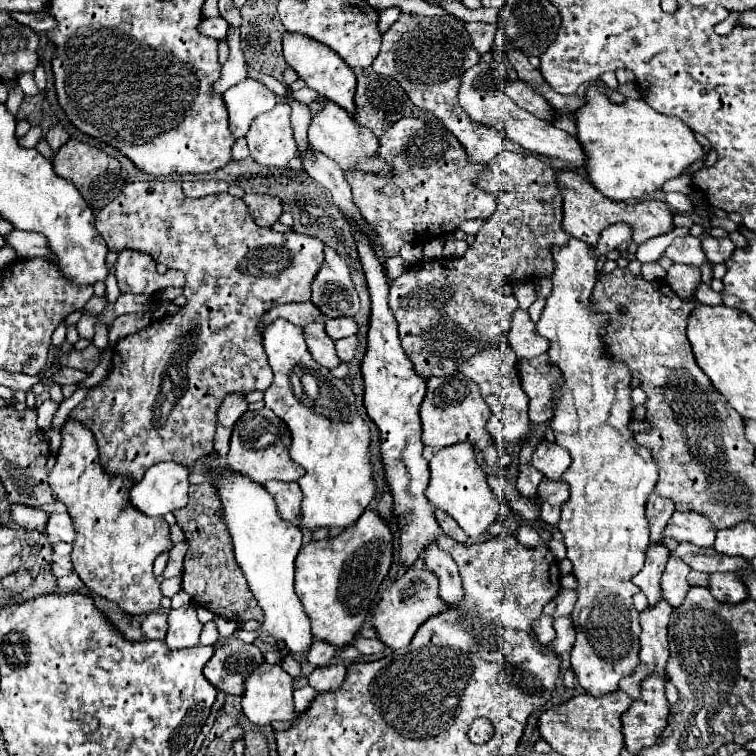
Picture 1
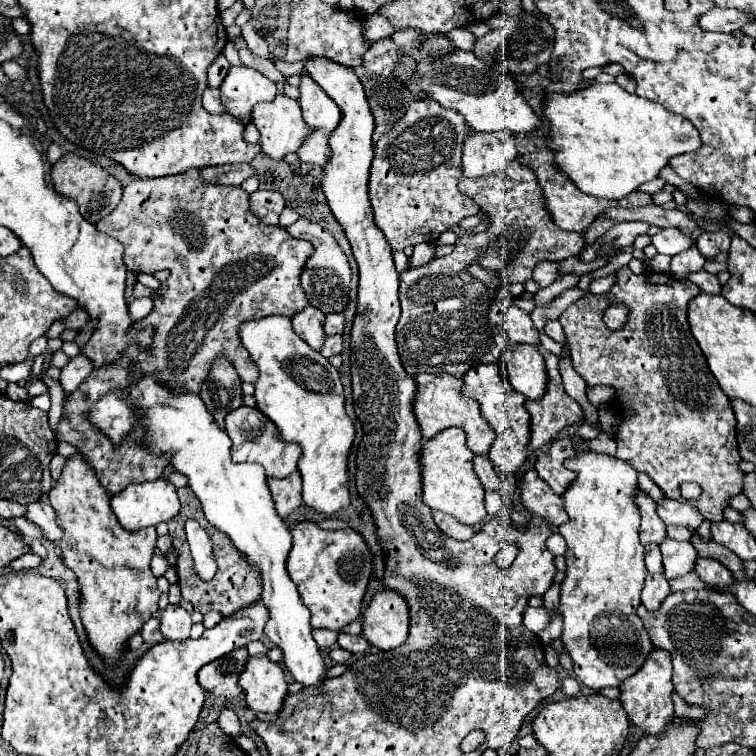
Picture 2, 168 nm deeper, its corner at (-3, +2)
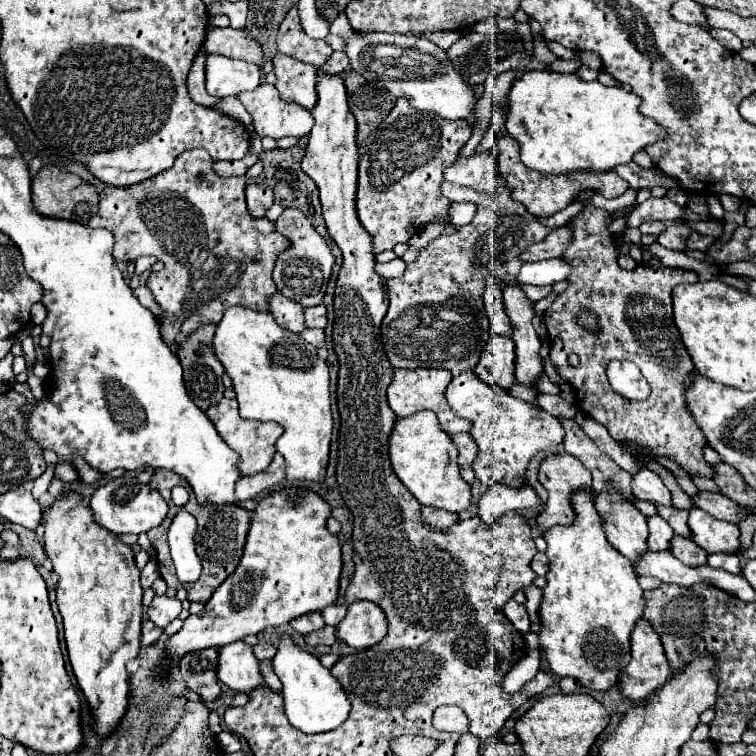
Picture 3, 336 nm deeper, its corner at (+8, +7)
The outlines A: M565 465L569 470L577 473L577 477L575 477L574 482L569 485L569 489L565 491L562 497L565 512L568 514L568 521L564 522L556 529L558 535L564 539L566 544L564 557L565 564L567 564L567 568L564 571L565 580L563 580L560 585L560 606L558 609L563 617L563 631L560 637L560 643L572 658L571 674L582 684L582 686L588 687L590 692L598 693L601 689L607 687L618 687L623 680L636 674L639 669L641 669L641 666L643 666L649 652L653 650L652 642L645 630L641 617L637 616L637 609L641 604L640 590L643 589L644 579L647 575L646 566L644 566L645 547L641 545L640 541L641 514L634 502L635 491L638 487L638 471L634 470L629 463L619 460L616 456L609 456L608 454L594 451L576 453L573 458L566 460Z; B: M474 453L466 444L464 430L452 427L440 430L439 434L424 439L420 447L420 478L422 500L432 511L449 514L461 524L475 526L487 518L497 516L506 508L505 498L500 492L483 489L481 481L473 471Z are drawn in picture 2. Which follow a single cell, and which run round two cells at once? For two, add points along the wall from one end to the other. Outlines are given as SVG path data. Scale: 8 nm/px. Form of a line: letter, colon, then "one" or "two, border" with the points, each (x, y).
A: one
B: two, border (484, 489), (484, 508), (488, 517)

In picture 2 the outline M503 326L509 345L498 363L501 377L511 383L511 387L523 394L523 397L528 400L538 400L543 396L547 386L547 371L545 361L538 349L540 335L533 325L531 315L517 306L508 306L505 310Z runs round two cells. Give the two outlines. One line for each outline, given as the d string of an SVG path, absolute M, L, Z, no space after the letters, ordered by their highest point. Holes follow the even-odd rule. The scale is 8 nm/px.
M508 306L504 315L504 333L509 343L528 344L538 347L540 335L533 325L531 315L517 306Z
M509 343L498 363L501 377L528 400L538 400L547 386L545 361L538 347Z

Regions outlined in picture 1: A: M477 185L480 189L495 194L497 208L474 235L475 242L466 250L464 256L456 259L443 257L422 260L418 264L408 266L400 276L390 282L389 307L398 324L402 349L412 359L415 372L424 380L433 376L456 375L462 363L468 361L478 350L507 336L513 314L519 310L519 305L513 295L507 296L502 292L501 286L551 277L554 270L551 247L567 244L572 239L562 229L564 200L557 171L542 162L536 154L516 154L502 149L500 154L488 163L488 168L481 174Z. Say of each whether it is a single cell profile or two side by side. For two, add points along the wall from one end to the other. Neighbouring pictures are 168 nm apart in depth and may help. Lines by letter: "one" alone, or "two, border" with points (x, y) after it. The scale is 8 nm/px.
A: one

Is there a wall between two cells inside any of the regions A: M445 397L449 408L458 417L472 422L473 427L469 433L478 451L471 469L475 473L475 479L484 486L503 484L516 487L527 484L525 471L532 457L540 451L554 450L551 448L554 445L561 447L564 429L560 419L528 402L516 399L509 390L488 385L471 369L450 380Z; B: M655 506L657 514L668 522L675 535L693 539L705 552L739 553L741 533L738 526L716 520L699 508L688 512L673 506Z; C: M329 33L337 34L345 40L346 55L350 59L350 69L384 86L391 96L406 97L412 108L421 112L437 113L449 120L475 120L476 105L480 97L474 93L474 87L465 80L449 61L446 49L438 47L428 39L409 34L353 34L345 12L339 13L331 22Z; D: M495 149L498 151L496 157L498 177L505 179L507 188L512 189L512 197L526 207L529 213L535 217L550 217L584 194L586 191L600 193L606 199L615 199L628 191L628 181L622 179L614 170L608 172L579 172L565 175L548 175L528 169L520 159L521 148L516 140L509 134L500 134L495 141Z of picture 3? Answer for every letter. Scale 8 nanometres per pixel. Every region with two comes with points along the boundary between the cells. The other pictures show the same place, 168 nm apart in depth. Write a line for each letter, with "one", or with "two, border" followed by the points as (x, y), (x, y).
A: one
B: two, border (689, 512), (687, 526), (692, 538)
C: one
D: one

